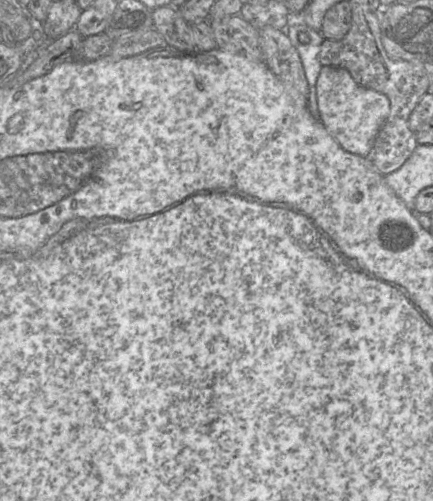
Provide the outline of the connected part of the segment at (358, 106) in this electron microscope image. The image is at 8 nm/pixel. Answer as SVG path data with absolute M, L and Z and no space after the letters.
M322 66L316 82L320 122L347 152L366 157L390 111L388 97L355 82L350 73L340 67Z

